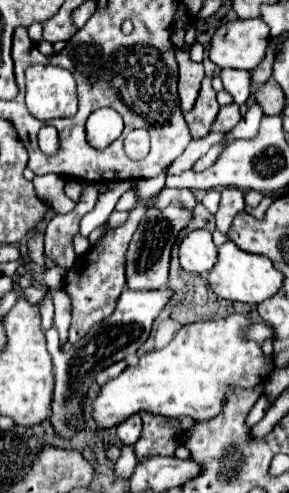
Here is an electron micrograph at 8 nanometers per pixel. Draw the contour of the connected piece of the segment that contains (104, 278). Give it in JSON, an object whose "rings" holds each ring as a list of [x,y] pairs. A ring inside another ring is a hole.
{"rings":[[[144,206],[130,210],[128,220],[122,226],[108,232],[96,246],[92,246],[86,254],[78,256],[74,266],[66,272],[64,292],[72,300],[72,324],[70,324],[70,336],[68,336],[70,344],[74,344],[78,338],[82,338],[92,324],[102,322],[104,318],[108,318],[114,312],[116,298],[124,290],[124,252],[144,214],[146,214]]]}

